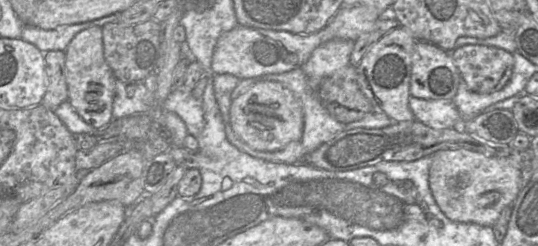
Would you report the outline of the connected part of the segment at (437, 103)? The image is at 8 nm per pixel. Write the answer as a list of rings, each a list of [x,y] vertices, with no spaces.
[[[410,97],[409,107],[416,121],[436,129],[462,127],[462,119],[456,106],[449,100],[426,100]]]

